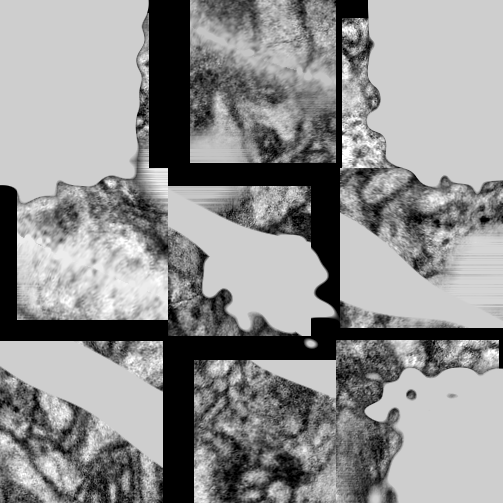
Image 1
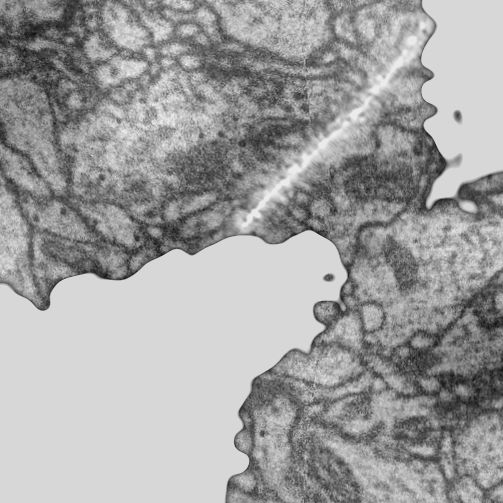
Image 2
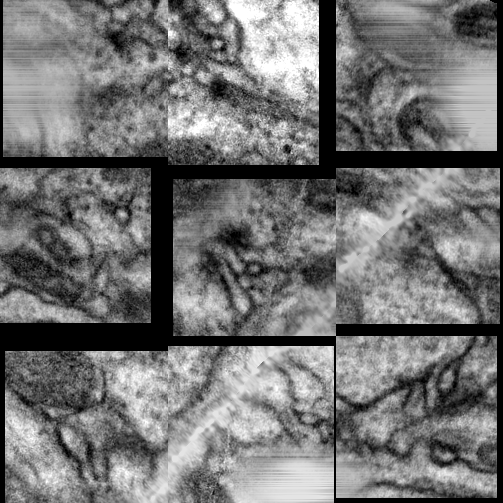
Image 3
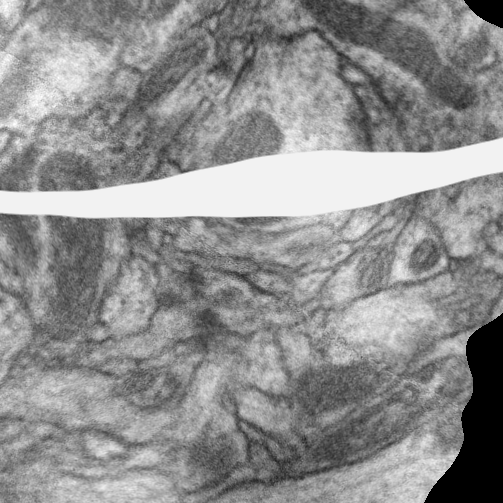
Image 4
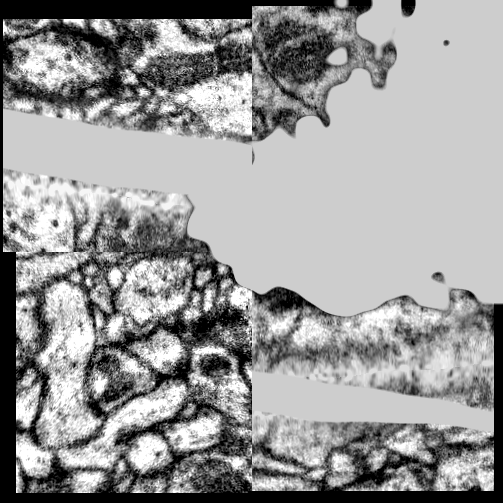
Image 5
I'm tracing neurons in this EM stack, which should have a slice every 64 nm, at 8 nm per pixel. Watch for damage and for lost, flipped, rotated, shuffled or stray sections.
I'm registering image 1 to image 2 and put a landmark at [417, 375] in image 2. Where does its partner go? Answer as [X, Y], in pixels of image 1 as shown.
[323, 130]

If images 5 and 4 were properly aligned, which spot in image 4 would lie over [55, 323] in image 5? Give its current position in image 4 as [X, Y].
[56, 404]

